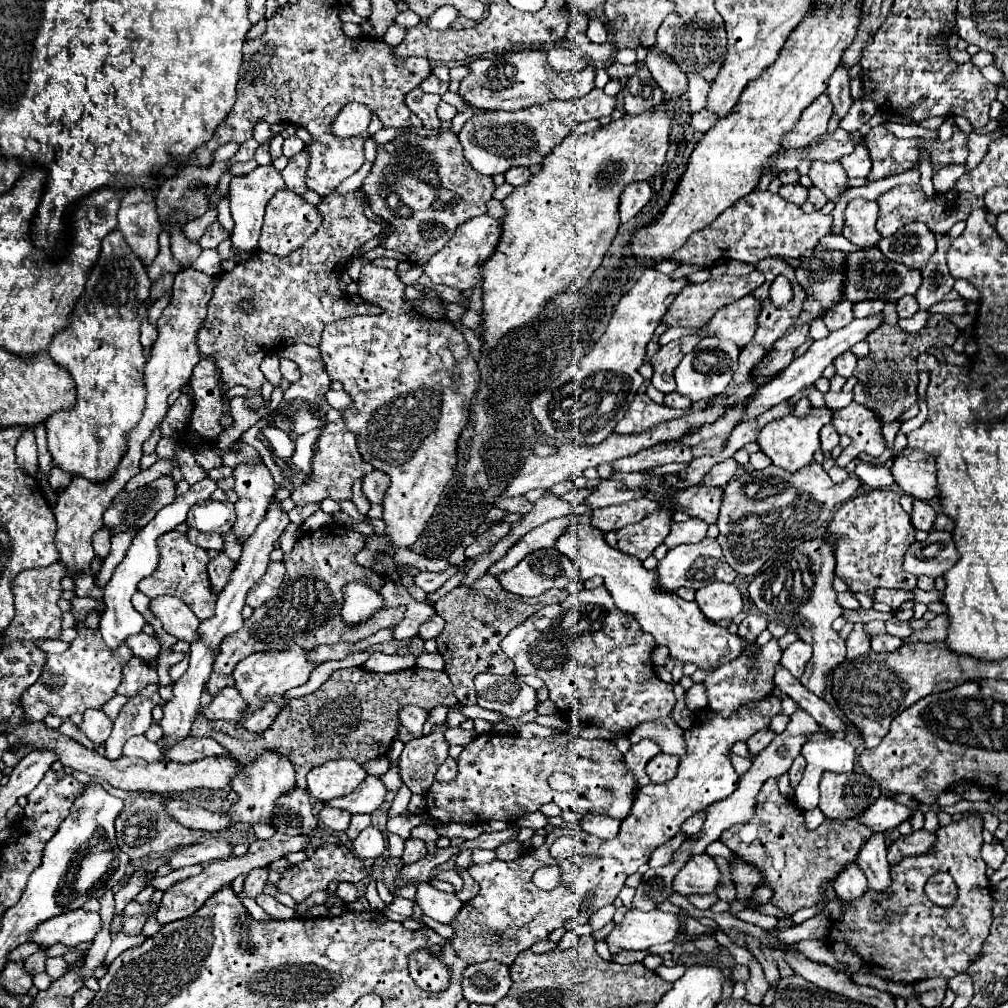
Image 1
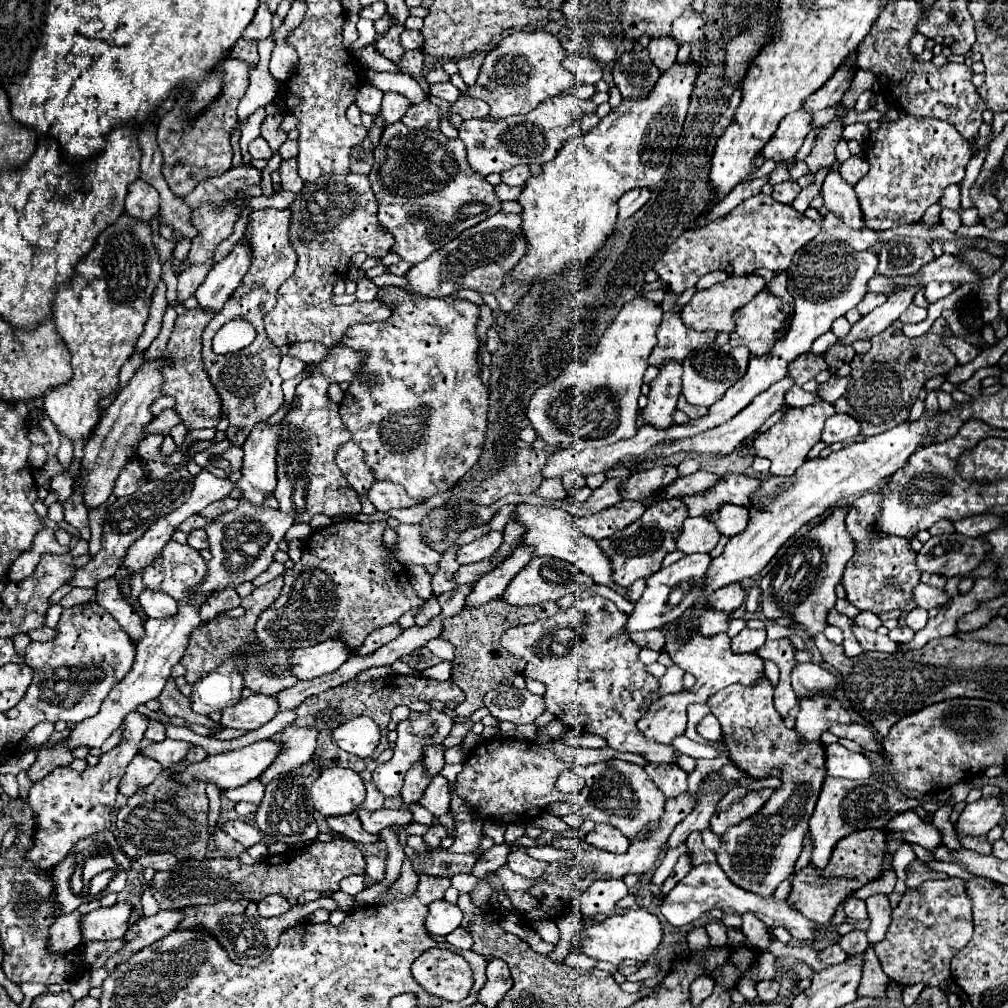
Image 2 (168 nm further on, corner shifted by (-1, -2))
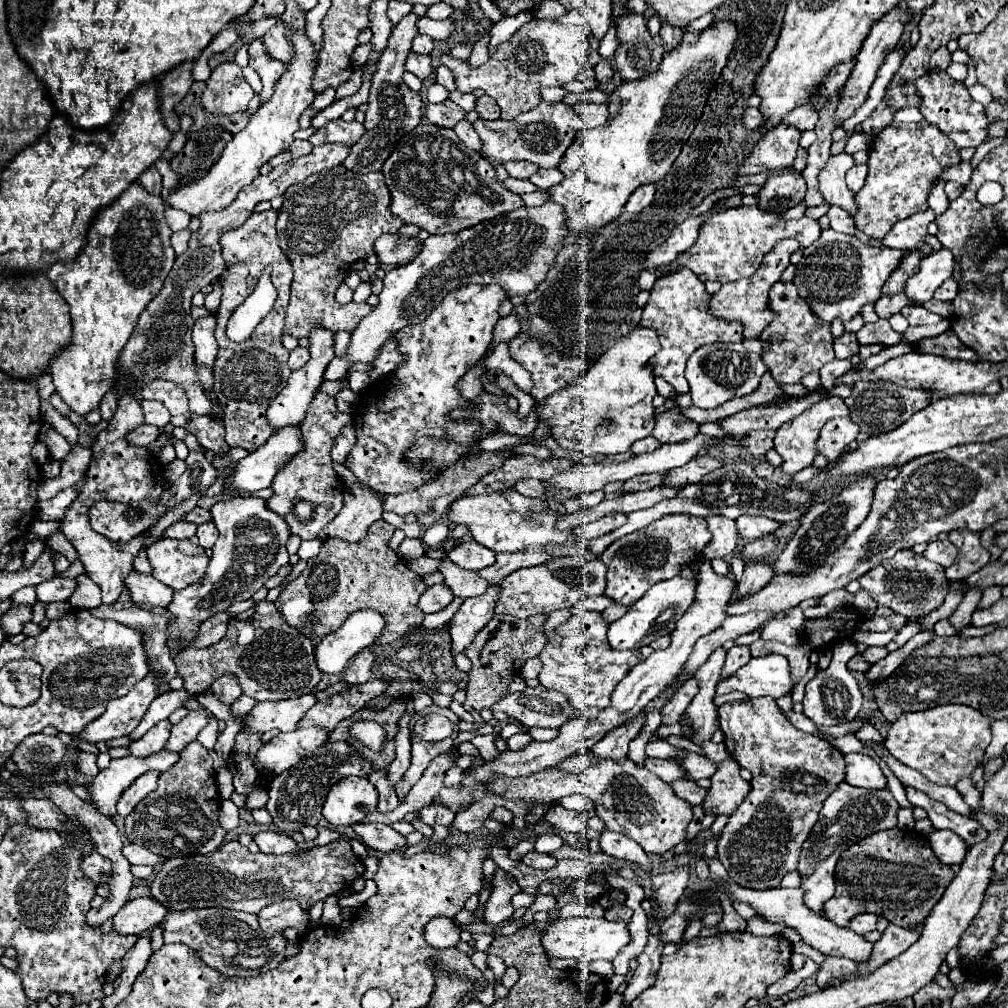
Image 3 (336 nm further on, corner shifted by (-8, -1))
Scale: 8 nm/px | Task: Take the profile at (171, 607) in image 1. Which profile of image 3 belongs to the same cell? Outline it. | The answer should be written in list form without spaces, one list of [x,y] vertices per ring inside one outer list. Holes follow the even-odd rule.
[[[131,571],[131,575],[125,577],[125,587],[131,591],[131,597],[135,603],[145,603],[151,607],[167,607],[173,599],[173,589],[159,583],[151,575],[141,575],[137,571]]]

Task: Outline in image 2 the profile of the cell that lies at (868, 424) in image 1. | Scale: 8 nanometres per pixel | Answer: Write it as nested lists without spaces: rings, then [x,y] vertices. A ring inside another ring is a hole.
[[[834,414],[824,424],[822,442],[826,446],[830,446],[834,442],[850,440],[850,438],[854,438],[858,434],[860,434],[860,424],[856,424],[856,420],[852,420],[850,416],[844,416],[844,414]]]

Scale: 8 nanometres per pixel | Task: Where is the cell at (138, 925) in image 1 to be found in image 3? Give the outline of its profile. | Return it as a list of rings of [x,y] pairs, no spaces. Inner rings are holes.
[[[351,839],[307,849],[303,855],[263,855],[249,853],[239,841],[225,843],[209,855],[167,859],[155,875],[151,895],[169,911],[191,907],[225,907],[259,913],[273,901],[295,899],[303,909],[349,887],[363,875],[365,867],[351,849]]]

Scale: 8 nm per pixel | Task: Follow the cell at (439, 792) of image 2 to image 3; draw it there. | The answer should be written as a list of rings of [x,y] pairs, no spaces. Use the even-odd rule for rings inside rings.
[[[431,803],[431,805],[425,805],[425,807],[419,809],[419,817],[427,825],[435,825],[435,823],[449,825],[453,821],[455,813],[447,811],[447,807],[443,807],[441,803]]]

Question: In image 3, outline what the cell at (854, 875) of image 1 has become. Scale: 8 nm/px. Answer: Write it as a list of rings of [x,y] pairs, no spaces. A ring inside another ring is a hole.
[[[863,913],[863,915],[855,915],[855,919],[851,919],[849,923],[849,929],[863,935],[867,931],[873,931],[875,929],[875,923],[877,923],[877,915],[871,915],[871,913]]]

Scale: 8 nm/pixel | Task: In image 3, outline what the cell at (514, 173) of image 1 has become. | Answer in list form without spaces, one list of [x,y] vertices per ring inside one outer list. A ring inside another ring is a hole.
[[[517,161],[517,163],[505,163],[503,165],[507,169],[507,173],[515,179],[529,179],[539,167],[535,167],[535,163],[527,163],[527,161]]]

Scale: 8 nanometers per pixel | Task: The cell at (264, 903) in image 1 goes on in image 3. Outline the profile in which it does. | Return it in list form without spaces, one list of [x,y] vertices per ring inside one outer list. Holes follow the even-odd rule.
[[[285,899],[263,907],[263,911],[259,913],[259,923],[261,923],[261,929],[267,933],[267,937],[271,937],[273,933],[283,931],[287,927],[307,929],[311,925],[311,917],[307,911],[299,907],[299,903]]]

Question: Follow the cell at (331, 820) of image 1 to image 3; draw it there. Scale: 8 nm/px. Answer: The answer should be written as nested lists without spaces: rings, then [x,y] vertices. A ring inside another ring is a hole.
[[[355,823],[351,829],[361,837],[361,841],[381,853],[397,853],[405,847],[405,837],[385,823]]]

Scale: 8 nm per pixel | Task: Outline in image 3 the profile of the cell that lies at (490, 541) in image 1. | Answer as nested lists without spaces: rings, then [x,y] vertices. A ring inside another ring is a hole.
[[[461,543],[447,553],[447,557],[463,569],[479,571],[495,563],[495,551],[487,551],[487,547],[479,547],[479,543]]]

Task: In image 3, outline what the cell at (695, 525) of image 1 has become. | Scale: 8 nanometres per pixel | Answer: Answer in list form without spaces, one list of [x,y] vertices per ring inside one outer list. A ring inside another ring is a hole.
[[[711,515],[705,519],[711,531],[711,541],[707,543],[707,547],[703,549],[703,557],[705,559],[715,559],[715,557],[727,557],[729,553],[733,553],[733,549],[737,547],[737,529],[735,529],[735,521],[721,517],[721,515]]]

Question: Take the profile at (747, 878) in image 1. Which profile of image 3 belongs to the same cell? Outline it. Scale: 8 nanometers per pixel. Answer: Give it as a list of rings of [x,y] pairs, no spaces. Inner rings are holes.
[[[757,697],[757,699],[749,699],[749,701],[743,701],[743,703],[723,703],[719,709],[719,723],[721,723],[721,731],[725,735],[725,745],[727,745],[727,751],[731,753],[731,757],[745,769],[749,769],[753,773],[753,779],[751,779],[751,793],[747,795],[747,799],[741,803],[741,807],[735,811],[735,815],[729,817],[729,823],[725,825],[723,833],[719,835],[719,841],[717,841],[717,857],[719,861],[725,865],[727,869],[727,875],[729,879],[733,881],[755,881],[759,887],[757,889],[771,889],[771,887],[779,887],[779,881],[791,873],[791,871],[797,871],[797,863],[799,863],[799,851],[801,851],[801,845],[803,841],[807,839],[811,827],[815,825],[817,817],[819,817],[819,811],[825,803],[825,799],[837,789],[837,785],[845,779],[845,761],[843,761],[843,753],[839,749],[835,749],[829,741],[817,737],[817,735],[809,735],[805,731],[799,731],[785,715],[783,711],[777,707],[775,699],[771,697]]]

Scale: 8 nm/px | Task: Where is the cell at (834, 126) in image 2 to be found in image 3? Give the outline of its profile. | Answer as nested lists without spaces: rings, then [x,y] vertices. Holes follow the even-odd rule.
[[[895,7],[873,25],[871,35],[867,35],[867,39],[863,41],[863,47],[861,47],[857,59],[855,59],[855,67],[851,69],[851,75],[849,75],[843,91],[839,91],[839,107],[835,109],[835,119],[839,119],[843,123],[847,117],[853,117],[853,113],[865,103],[867,93],[871,89],[871,83],[875,81],[875,75],[877,75],[879,67],[883,65],[883,61],[891,53],[891,49],[897,45],[901,33],[903,33],[903,25],[907,21],[909,21],[909,11],[903,9],[903,7]]]

